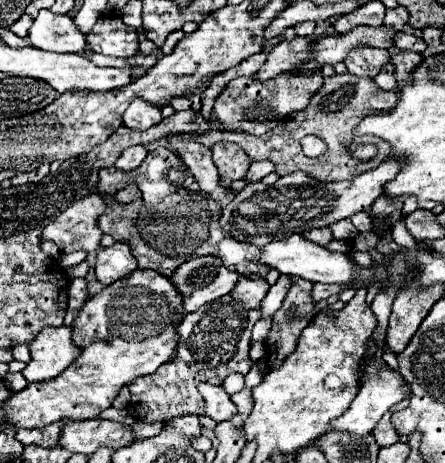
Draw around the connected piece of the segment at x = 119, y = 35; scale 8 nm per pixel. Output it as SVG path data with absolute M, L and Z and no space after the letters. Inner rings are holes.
M100 16L88 34L88 46L98 54L134 56L138 50L138 34L128 28L120 16Z

